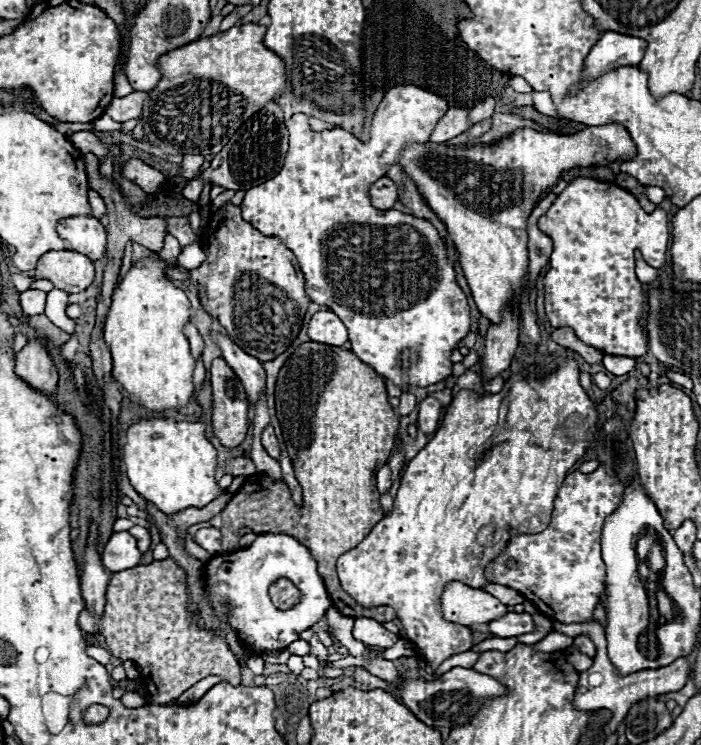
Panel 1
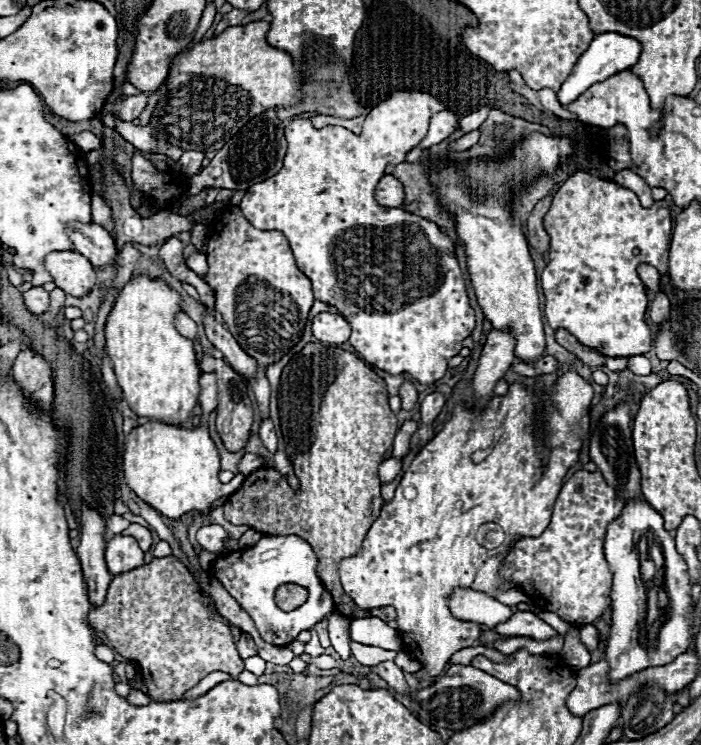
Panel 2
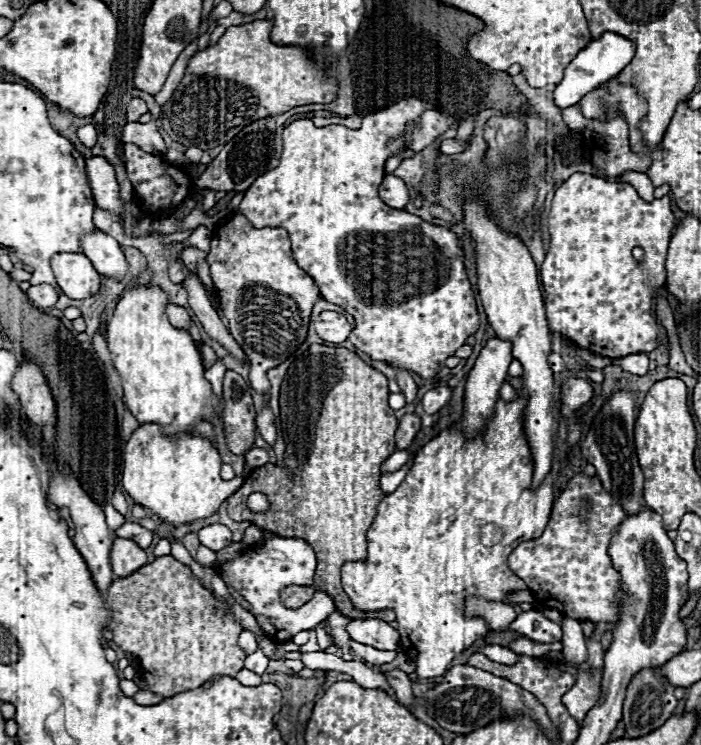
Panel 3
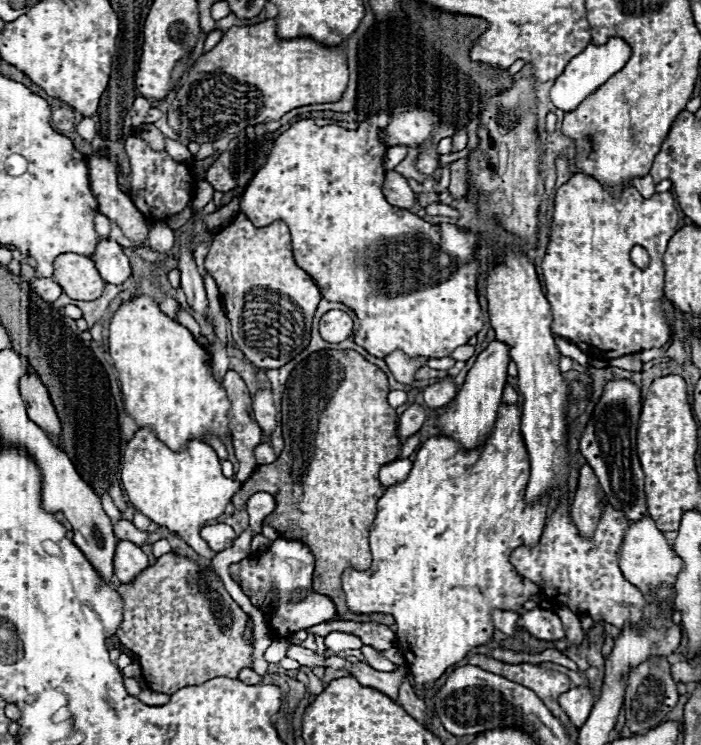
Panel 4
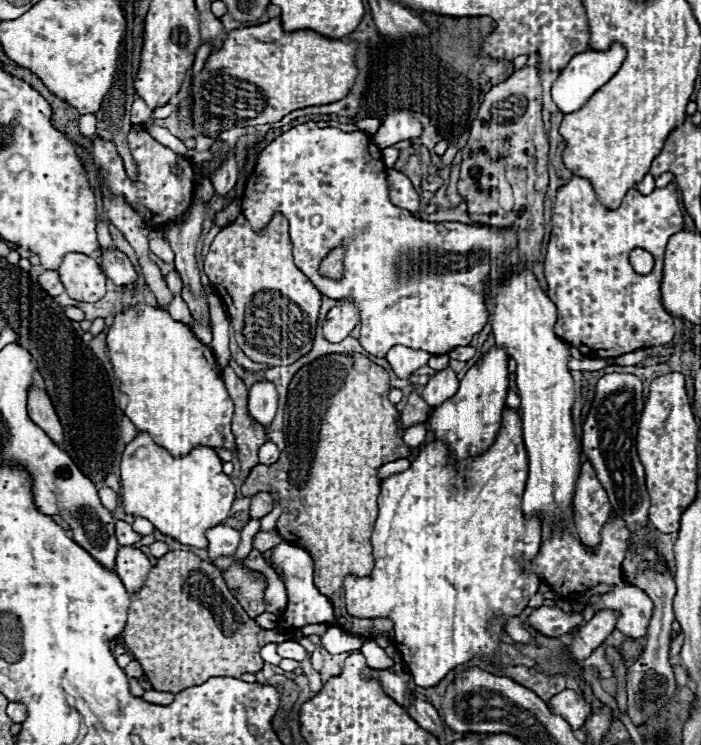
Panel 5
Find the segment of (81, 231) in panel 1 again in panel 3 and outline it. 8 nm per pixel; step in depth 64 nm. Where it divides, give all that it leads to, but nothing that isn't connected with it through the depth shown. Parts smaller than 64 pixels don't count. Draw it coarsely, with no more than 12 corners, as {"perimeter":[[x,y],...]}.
{"perimeter":[[102,230],[80,236],[82,254],[108,278],[126,274],[120,244]]}

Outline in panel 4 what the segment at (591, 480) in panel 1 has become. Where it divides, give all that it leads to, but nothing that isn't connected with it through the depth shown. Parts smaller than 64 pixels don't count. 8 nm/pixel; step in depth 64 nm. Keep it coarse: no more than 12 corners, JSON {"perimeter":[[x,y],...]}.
{"perimeter":[[574,490],[512,566],[552,606],[624,628],[646,600],[622,578],[630,520],[602,498],[596,534],[570,516]]}

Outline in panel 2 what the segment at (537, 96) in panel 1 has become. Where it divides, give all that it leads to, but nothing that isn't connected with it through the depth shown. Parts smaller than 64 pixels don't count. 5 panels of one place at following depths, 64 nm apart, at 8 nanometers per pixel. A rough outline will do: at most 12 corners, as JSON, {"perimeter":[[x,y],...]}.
{"perimeter":[[550,88],[538,92],[544,110],[558,118],[574,120],[568,110],[560,106]]}

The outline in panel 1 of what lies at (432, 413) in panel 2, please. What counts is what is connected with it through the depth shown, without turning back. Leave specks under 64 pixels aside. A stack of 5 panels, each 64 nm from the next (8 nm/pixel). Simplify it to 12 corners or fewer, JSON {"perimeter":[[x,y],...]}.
{"perimeter":[[424,398],[418,406],[418,430],[434,434],[442,404]]}

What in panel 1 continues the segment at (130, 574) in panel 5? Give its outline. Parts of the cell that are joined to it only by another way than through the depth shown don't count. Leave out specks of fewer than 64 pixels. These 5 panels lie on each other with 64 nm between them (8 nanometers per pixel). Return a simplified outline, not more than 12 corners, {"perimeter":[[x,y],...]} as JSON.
{"perimeter":[[114,532],[102,552],[110,572],[134,568],[142,552],[128,532]]}

